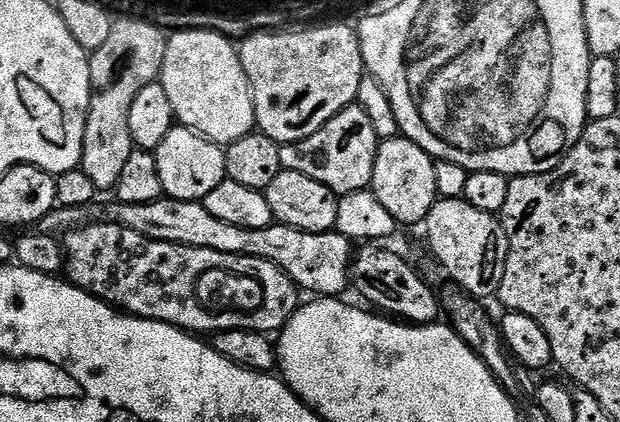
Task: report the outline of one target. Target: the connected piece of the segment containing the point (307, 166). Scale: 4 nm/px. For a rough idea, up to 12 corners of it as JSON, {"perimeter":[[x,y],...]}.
{"perimeter":[[350,106],[299,142],[284,171],[343,197],[372,185],[378,143]]}

